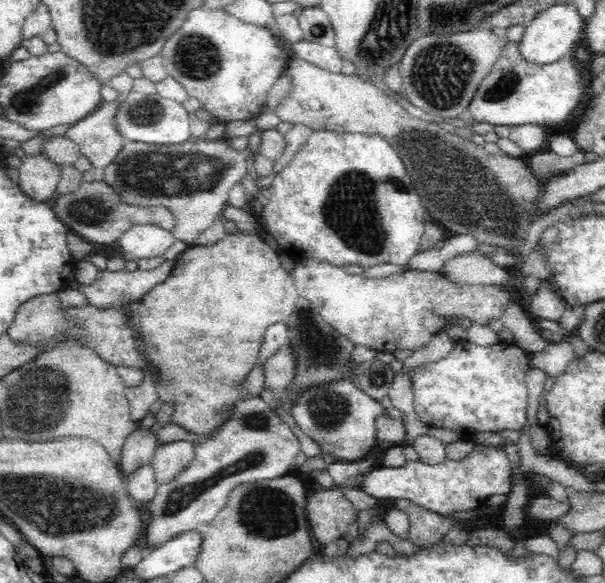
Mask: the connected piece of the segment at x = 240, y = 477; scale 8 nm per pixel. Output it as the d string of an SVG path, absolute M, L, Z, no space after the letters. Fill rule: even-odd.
M243 394L238 396L236 400L232 400L232 404L228 404L228 409L225 410L224 417L222 417L221 420L218 420L216 424L214 424L212 428L210 428L208 432L205 433L205 436L201 436L199 440L193 444L192 457L190 457L184 465L181 465L180 468L178 468L178 470L172 474L172 477L170 477L169 480L159 483L155 497L149 501L146 506L152 515L151 523L147 524L148 536L146 539L144 539L147 540L148 547L155 548L156 546L163 544L163 542L168 541L171 537L176 536L176 533L180 532L180 530L190 530L190 528L208 526L208 524L214 520L214 517L226 506L226 499L231 495L231 492L241 484L275 479L284 475L288 475L289 473L293 473L295 457L299 450L299 443L296 439L296 435L294 435L290 427L285 422L283 422L280 417L278 417L278 415L272 411L272 409L270 409L270 405L267 403L267 400L264 400L264 398L260 397L260 395Z

